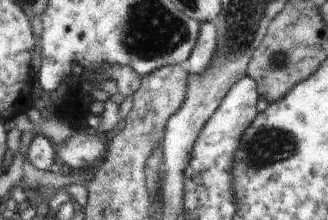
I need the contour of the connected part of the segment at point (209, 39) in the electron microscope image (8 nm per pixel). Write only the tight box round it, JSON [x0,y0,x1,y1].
[185,22,217,76]

